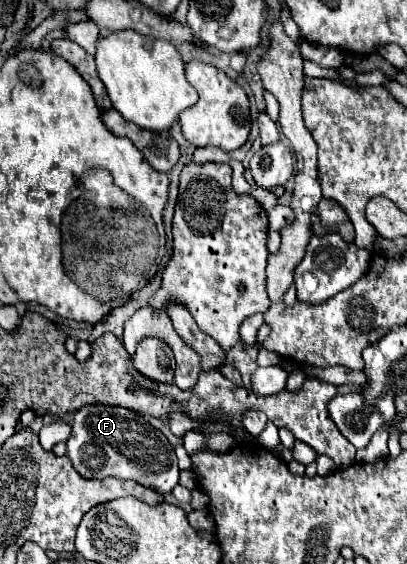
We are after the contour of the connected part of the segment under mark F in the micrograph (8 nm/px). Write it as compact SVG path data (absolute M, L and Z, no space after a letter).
M102 404L80 408L74 414L72 432L70 432L66 446L68 446L68 458L72 460L72 466L86 480L96 480L96 478L106 478L106 476L112 476L118 480L136 480L138 484L142 484L146 488L154 488L162 496L170 494L172 488L178 484L178 462L176 462L176 454L174 454L172 444L144 416L140 416L128 408L102 406Z

